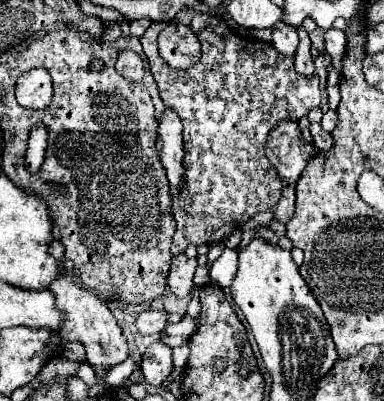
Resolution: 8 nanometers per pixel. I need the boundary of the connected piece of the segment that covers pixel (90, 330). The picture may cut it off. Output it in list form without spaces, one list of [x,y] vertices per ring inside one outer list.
[[[53,239],[49,243],[49,253],[55,257],[57,265],[59,265],[59,273],[55,277],[55,281],[49,285],[49,291],[55,295],[57,299],[57,309],[65,315],[65,321],[61,325],[61,337],[65,341],[79,341],[85,345],[87,349],[87,361],[91,367],[97,369],[99,377],[105,377],[105,369],[111,365],[117,365],[121,361],[125,361],[129,357],[127,353],[127,341],[123,335],[123,329],[119,327],[113,311],[109,309],[109,305],[97,297],[93,291],[81,287],[73,275],[69,275],[63,267],[65,261],[65,247],[61,245],[59,239]]]

